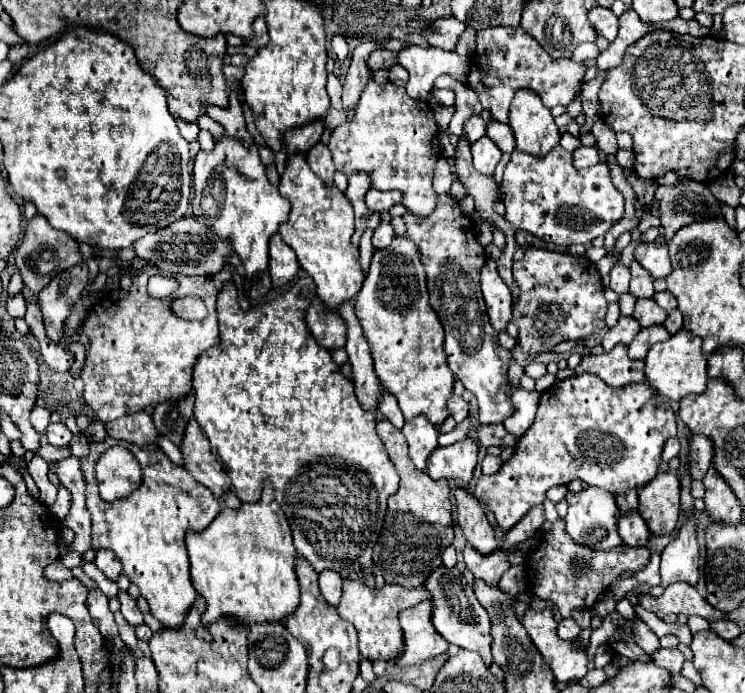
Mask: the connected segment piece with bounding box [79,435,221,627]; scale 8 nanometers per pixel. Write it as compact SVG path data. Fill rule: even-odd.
M105 437L99 443L89 445L89 455L79 459L81 471L85 477L85 497L87 509L91 513L93 549L111 549L117 553L117 559L123 563L123 573L135 583L141 595L147 599L151 613L161 621L163 627L179 627L183 623L187 609L193 605L197 591L189 577L189 555L185 545L187 529L201 531L205 529L221 511L215 495L197 483L189 471L181 465L175 465L157 445L137 447L135 443L123 443L139 461L143 471L141 485L123 499L105 503L97 489L95 463L97 457L115 445L113 437Z

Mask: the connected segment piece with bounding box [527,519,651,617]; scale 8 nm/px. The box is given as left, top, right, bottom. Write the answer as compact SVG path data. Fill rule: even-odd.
M555 521L551 529L543 535L539 547L529 555L527 561L527 577L529 577L529 589L533 595L541 599L549 599L557 605L561 617L569 617L573 609L591 609L599 595L611 585L619 573L633 569L641 571L649 563L651 551L649 547L627 547L619 545L609 551L595 551L583 545L575 545L573 539L565 533L563 521Z

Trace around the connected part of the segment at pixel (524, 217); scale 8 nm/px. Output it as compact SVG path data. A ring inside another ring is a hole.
M561 145L543 157L513 151L505 167L501 197L507 209L505 219L543 241L555 245L587 245L595 237L605 235L607 229L623 217L625 199L611 183L611 169L607 163L597 163L587 169L573 167L571 153Z

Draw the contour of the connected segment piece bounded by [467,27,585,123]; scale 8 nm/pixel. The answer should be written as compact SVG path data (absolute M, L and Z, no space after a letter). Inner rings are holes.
M487 27L477 31L477 51L471 61L471 73L467 81L479 93L481 105L491 111L491 117L507 123L509 103L519 87L529 87L539 93L543 105L551 109L555 105L567 105L577 95L583 75L583 63L575 63L571 59L553 59L521 27Z

